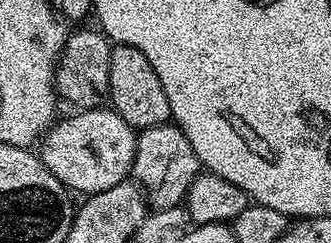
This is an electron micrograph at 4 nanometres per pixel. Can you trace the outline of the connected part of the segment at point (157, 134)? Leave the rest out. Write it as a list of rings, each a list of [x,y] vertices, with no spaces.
[[[167,122],[138,132],[132,176],[146,193],[146,202],[151,209],[179,207],[185,201],[186,192],[199,171],[196,150],[192,150],[192,142],[188,142],[177,124]]]

